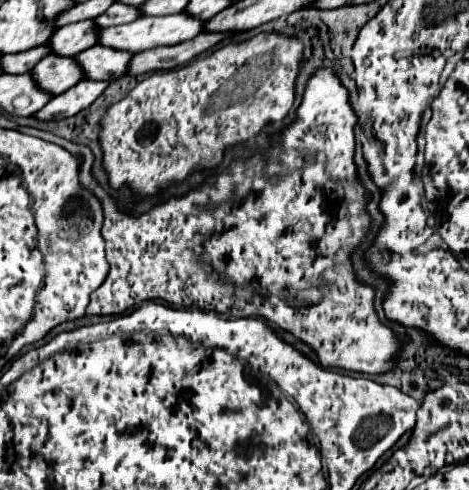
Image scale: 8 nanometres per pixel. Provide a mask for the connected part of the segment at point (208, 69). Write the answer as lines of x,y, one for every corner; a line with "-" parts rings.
260,33
242,43
228,43
184,67
152,73
122,101
110,105
106,117
102,119
100,143
110,185
116,189
128,185
136,195
154,195
172,183
180,183
192,169
205,169
208,172
218,169
226,145
246,141
254,137
268,121
286,117
294,103
294,79
300,59
302,43
298,39
276,33

